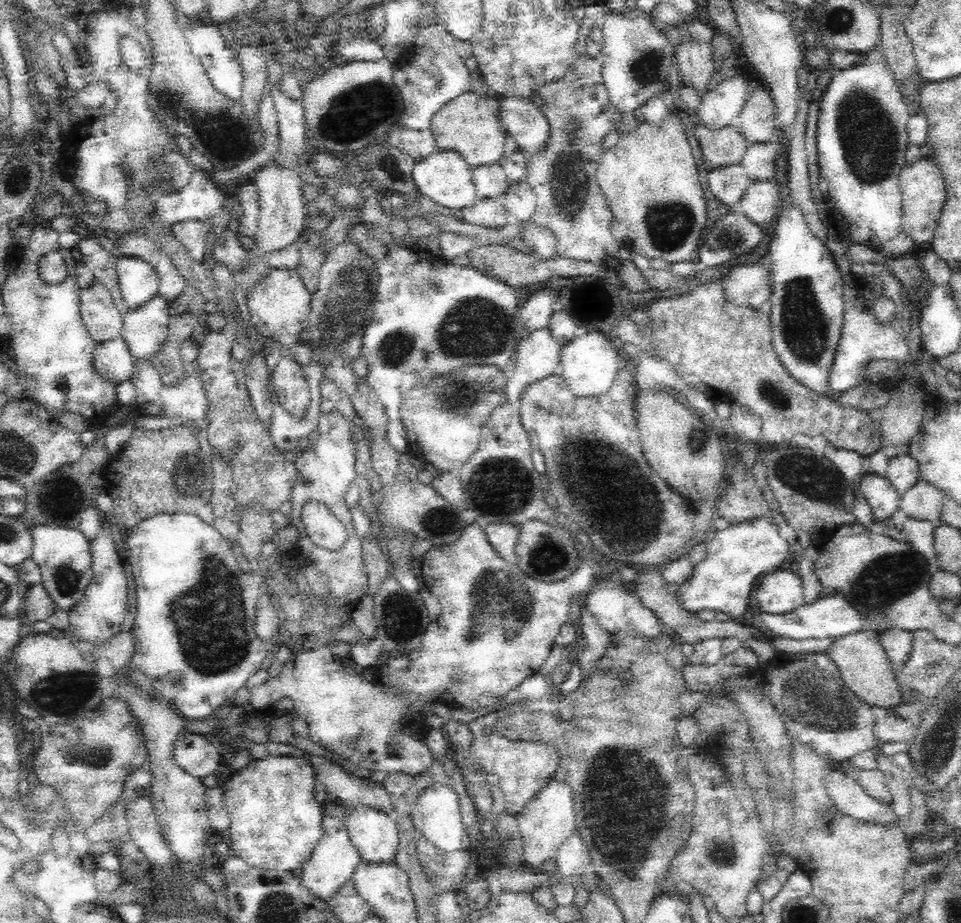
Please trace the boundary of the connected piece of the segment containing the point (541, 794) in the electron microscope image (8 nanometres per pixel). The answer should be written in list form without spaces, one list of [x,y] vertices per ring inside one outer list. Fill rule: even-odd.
[[[552,778],[515,816],[521,831],[523,862],[530,868],[538,871],[546,860],[555,859],[565,838],[576,834],[577,817],[572,796],[566,782],[556,782]]]

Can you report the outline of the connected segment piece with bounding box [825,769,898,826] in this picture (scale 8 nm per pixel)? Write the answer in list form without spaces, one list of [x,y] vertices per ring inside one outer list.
[[[832,769],[825,782],[828,797],[841,814],[861,822],[884,826],[898,822],[893,808],[866,794],[851,774]]]

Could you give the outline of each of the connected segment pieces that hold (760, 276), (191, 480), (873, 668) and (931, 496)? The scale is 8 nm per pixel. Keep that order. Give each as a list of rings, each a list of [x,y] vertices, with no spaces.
[[[764,262],[735,266],[722,279],[726,301],[735,306],[759,310],[771,298],[770,276],[764,272]]]
[[[188,426],[161,430],[135,428],[119,452],[109,456],[100,472],[104,491],[112,496],[113,509],[126,530],[152,518],[154,514],[198,514],[204,522],[214,522],[211,496],[213,493],[213,468],[210,453],[200,449],[197,435]]]
[[[862,630],[860,633],[837,638],[826,651],[835,662],[846,688],[849,688],[860,701],[870,707],[879,706],[888,709],[903,704],[897,676],[877,632]]]
[[[918,481],[901,494],[898,508],[909,517],[927,520],[940,526],[940,512],[944,506],[944,493],[926,481]]]

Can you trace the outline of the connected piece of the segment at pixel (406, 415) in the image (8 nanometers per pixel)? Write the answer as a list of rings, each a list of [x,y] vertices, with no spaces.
[[[462,364],[456,366],[450,374],[442,374],[438,378],[430,378],[426,384],[420,384],[406,392],[400,402],[400,419],[406,427],[408,439],[407,452],[428,464],[433,473],[460,472],[466,461],[478,448],[479,434],[482,426],[486,426],[498,406],[508,403],[505,395],[508,372],[494,365]]]

